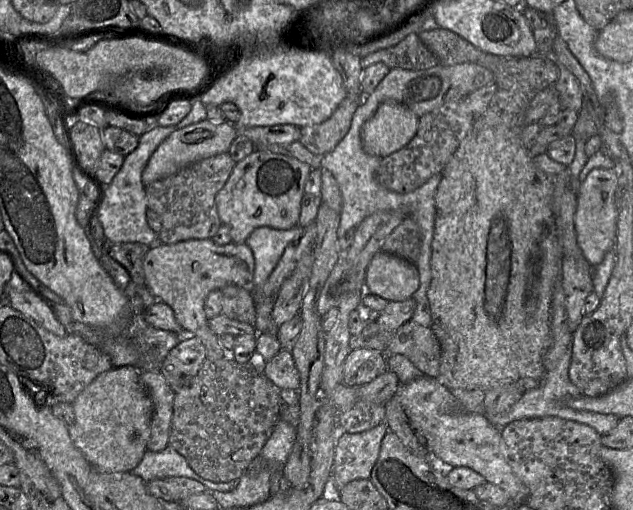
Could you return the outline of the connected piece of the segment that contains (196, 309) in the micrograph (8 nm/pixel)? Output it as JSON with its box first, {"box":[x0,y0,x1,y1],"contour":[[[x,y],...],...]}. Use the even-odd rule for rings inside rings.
{"box":[143,239,254,360],"contour":[[[190,239],[174,244],[149,246],[143,260],[145,285],[161,302],[169,305],[186,334],[197,336],[206,349],[206,358],[219,360],[229,354],[208,325],[204,311],[207,295],[228,285],[252,286],[254,257],[245,243],[217,245],[211,239]]]}

